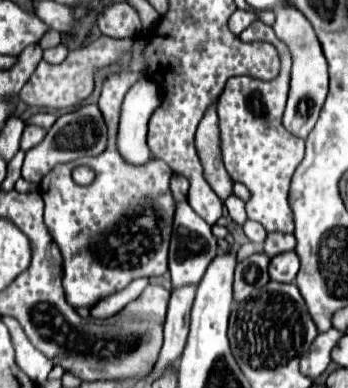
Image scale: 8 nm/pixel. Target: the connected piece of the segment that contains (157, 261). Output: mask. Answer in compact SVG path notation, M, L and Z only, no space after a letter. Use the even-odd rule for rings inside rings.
M137 42L129 70L113 74L103 84L99 108L109 130L107 148L95 158L59 164L41 180L41 196L45 202L43 220L63 254L63 290L73 308L91 308L135 278L151 278L167 272L167 248L175 212L175 200L169 190L173 172L163 160L149 160L143 166L127 164L115 148L121 102L131 84L145 76L141 50L143 42ZM77 166L89 166L95 172L95 180L89 186L73 182L71 172Z

